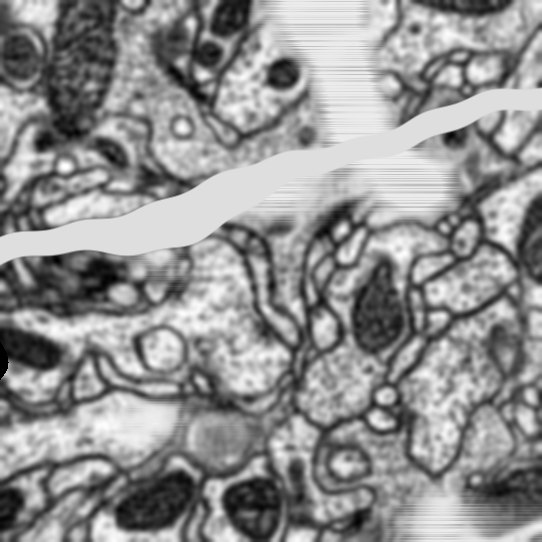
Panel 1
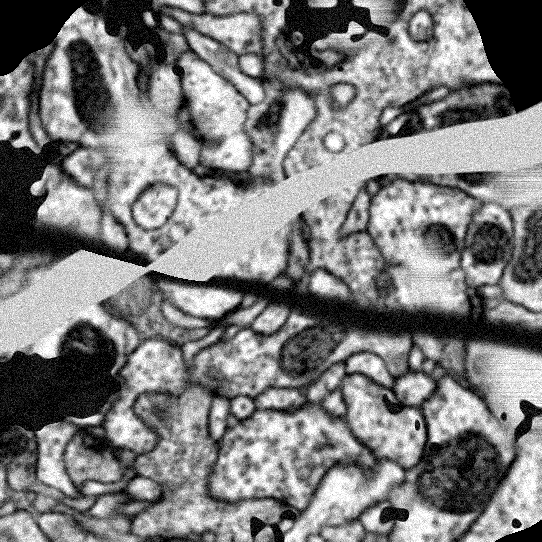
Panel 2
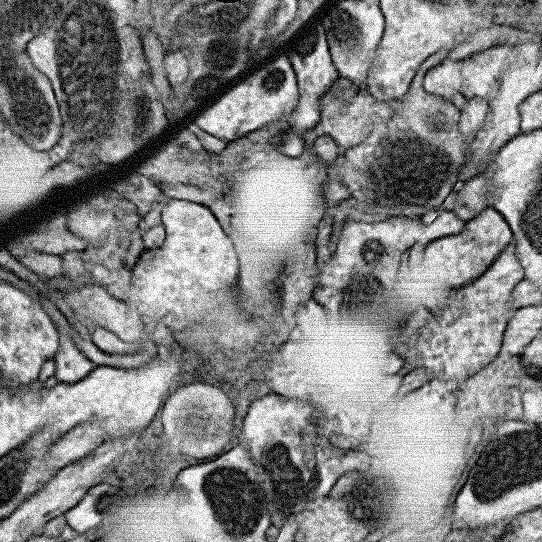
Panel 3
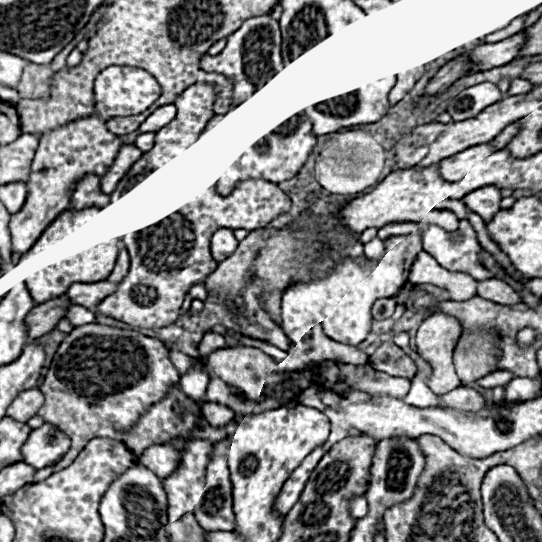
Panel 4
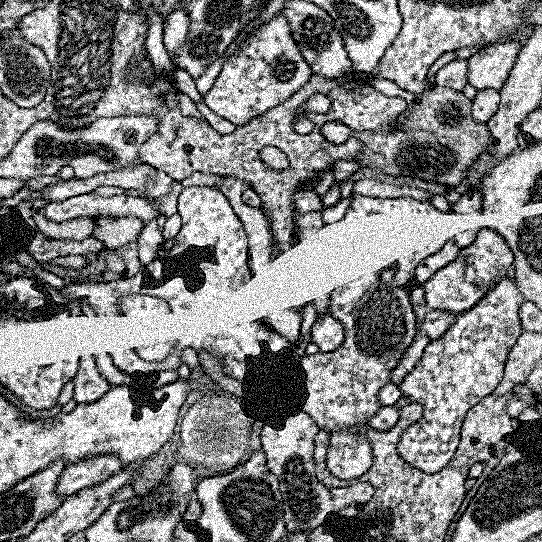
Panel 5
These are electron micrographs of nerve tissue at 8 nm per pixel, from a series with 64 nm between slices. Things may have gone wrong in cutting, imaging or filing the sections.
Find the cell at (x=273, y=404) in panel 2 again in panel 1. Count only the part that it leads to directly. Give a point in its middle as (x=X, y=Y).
(x=408, y=355)

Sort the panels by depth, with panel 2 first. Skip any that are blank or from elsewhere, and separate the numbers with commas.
2, 1, 5, 3, 4

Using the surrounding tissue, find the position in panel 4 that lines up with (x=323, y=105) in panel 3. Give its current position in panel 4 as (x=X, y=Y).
(x=181, y=457)

